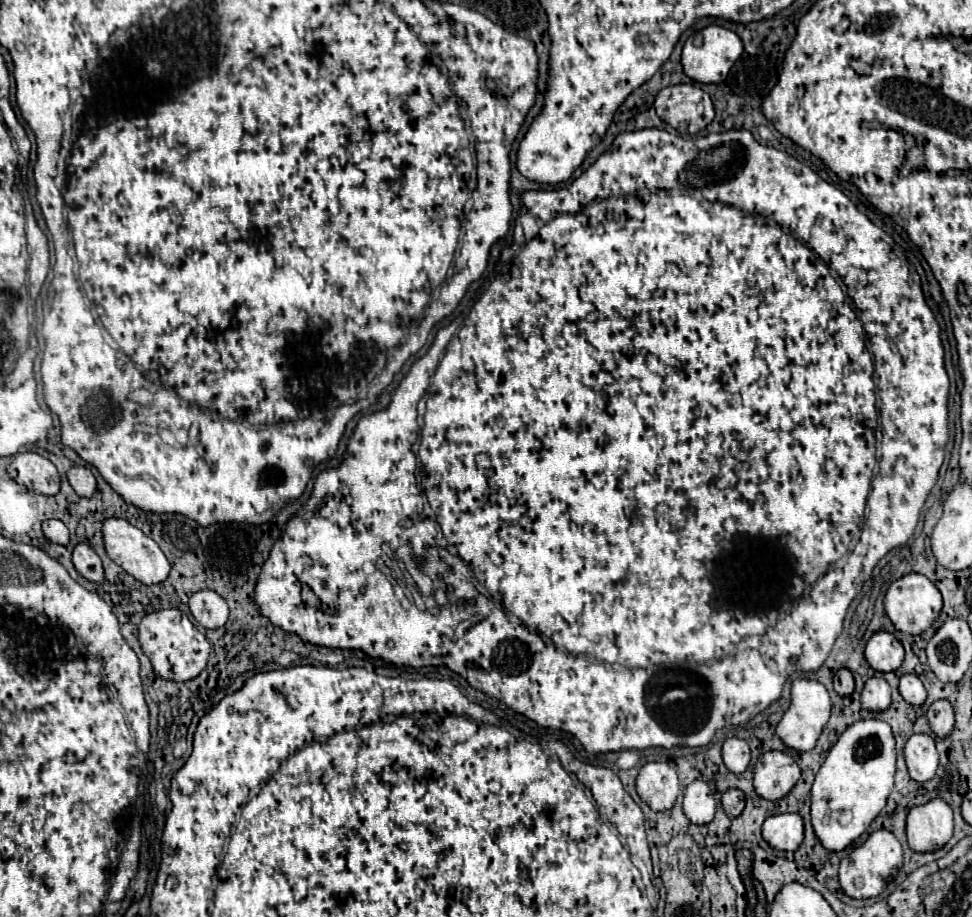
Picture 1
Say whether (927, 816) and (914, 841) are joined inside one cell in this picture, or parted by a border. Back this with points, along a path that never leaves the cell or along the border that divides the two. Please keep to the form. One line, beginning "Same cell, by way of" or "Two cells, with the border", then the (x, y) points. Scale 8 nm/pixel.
Same cell, by way of (920, 829)

